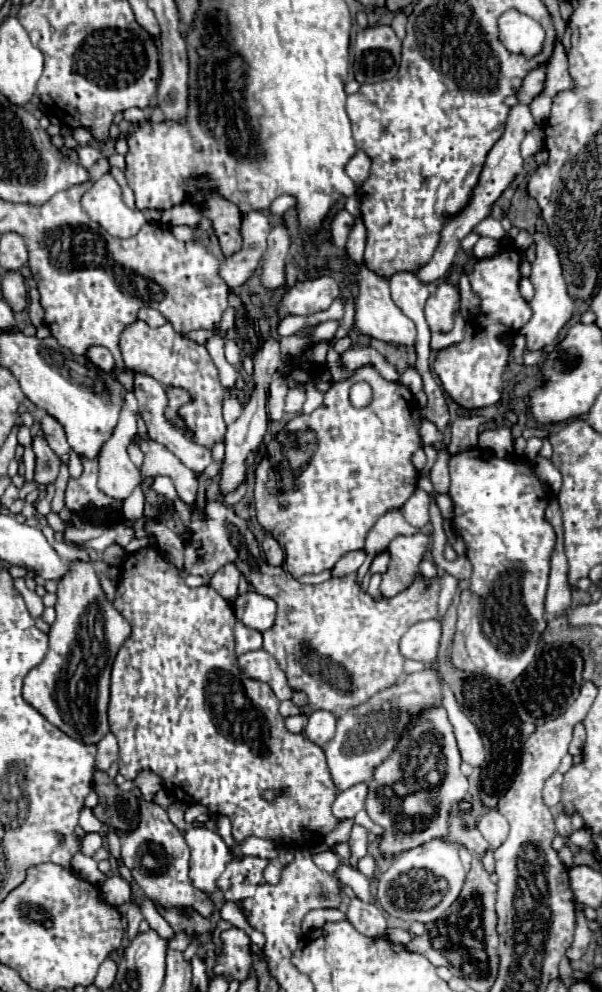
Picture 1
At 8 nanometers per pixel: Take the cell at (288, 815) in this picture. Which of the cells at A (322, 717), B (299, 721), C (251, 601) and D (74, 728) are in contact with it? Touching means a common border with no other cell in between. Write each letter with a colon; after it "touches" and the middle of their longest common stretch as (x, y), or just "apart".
A: touches (312, 740)
B: touches (288, 729)
C: touches (233, 610)
D: touches (125, 639)

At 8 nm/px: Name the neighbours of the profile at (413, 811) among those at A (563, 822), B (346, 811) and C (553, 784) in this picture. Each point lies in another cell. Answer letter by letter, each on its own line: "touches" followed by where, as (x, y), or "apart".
A: apart
B: touches (367, 795)
C: apart

